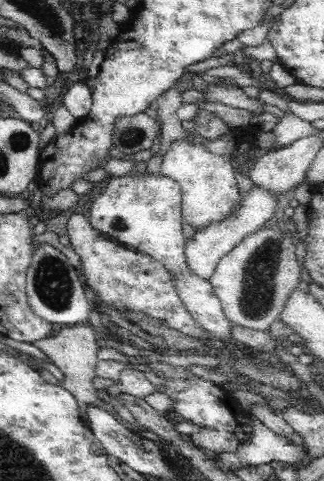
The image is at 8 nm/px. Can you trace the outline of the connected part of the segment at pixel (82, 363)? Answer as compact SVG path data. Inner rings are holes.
M88 322L63 326L58 330L62 330L62 332L60 334L53 332L54 338L43 338L40 342L36 342L34 346L40 348L36 352L42 352L40 356L44 356L46 362L51 362L64 374L64 380L60 383L61 387L65 388L76 399L80 411L86 410L87 405L92 405L98 398L98 389L95 389L92 384L98 360L96 353L100 349L96 343L96 333ZM62 328L66 328L66 330L62 330Z

